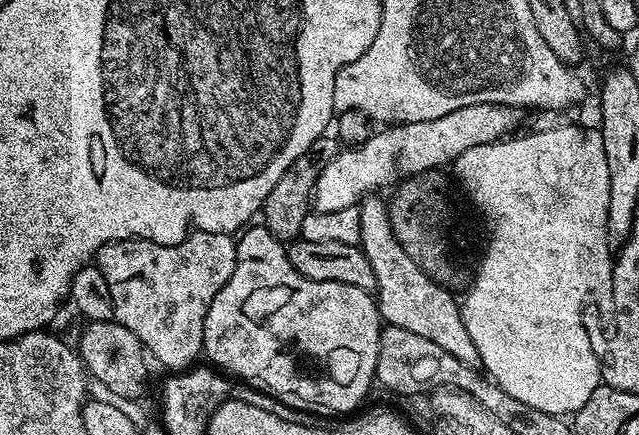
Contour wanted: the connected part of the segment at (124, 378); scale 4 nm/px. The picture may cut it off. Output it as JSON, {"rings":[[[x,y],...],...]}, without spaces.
{"rings":[[[115,320],[111,321],[90,321],[83,326],[85,329],[80,333],[80,349],[78,356],[95,382],[105,384],[110,391],[126,397],[135,399],[143,398],[144,384],[148,381],[148,365],[144,362],[146,359],[146,350],[140,344],[134,331],[127,330],[126,327],[118,324]]]}

